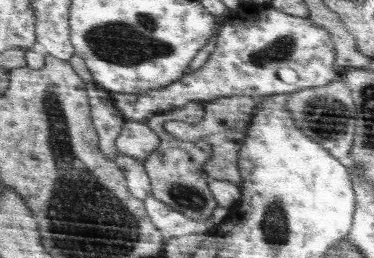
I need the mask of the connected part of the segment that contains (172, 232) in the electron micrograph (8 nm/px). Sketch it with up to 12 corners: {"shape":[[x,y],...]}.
{"shape":[[161,200],[144,204],[154,226],[168,239],[203,234],[225,221],[228,208],[195,221]]}

